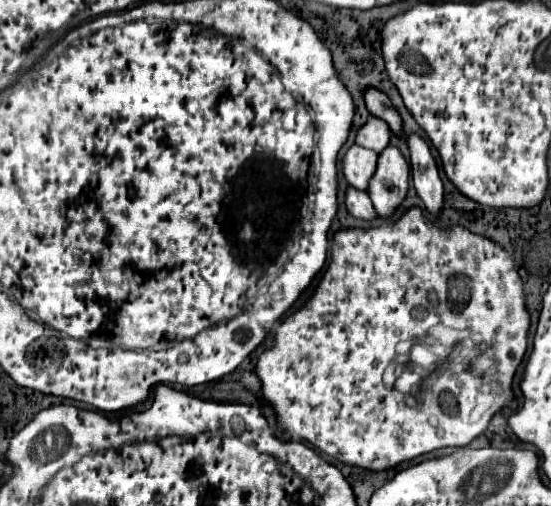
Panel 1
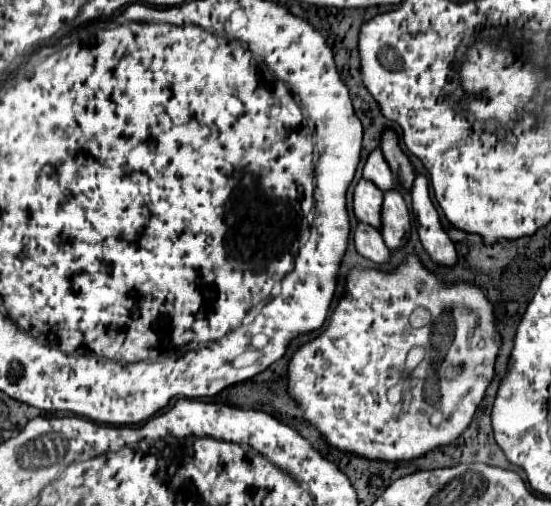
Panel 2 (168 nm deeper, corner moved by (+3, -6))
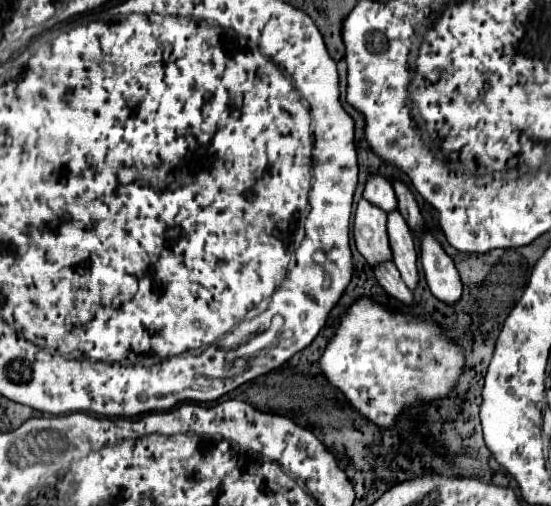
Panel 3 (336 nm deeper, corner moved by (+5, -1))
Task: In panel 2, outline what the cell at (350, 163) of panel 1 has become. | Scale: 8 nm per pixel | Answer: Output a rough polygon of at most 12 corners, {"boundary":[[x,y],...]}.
{"boundary":[[364,183],[354,189],[354,215],[380,231],[382,191]]}

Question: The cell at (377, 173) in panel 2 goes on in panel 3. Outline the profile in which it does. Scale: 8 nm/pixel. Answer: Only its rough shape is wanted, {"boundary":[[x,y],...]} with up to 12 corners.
{"boundary":[[370,174],[364,198],[390,212],[396,204],[392,182]]}

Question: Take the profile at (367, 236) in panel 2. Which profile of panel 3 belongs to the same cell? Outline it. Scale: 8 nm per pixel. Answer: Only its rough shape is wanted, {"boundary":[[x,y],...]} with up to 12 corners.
{"boundary":[[392,260],[380,262],[374,276],[380,286],[404,304],[412,304],[412,292],[402,282]]}

